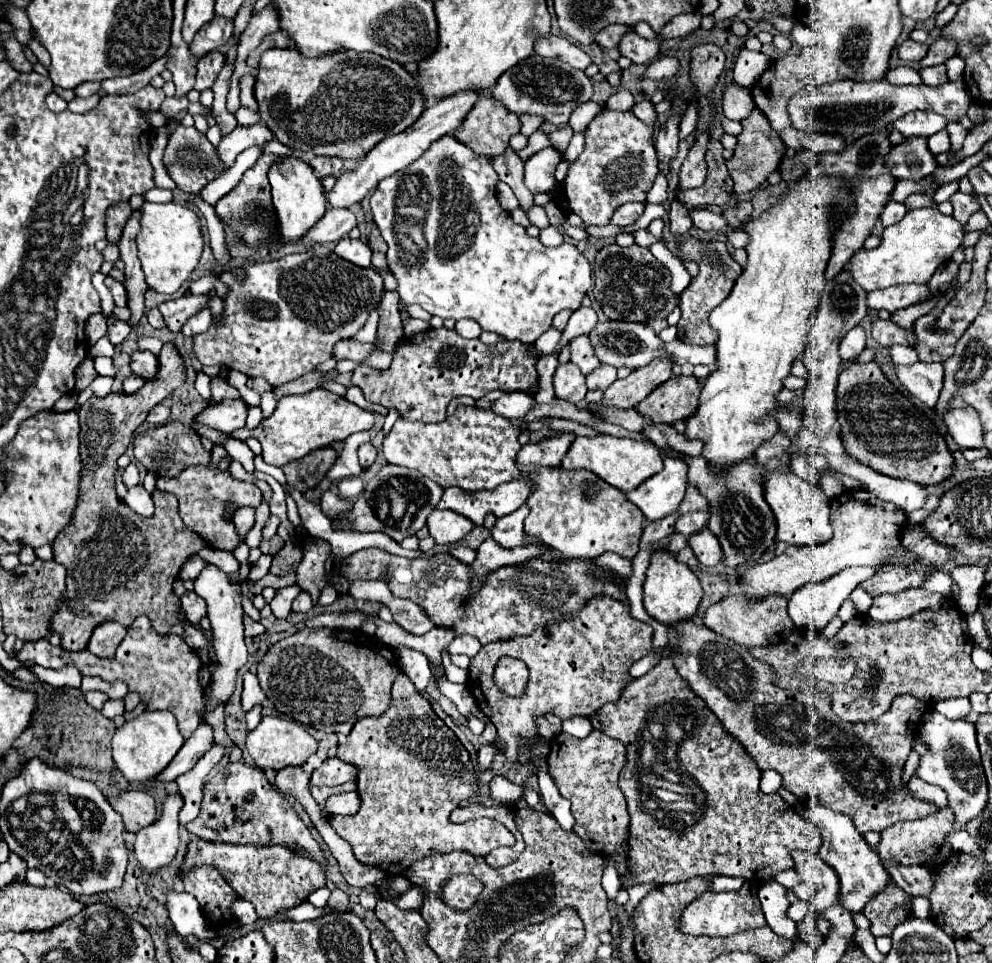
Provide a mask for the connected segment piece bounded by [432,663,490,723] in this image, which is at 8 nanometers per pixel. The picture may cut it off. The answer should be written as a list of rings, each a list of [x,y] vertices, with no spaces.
[[[432,663],[432,667],[434,667],[434,671],[438,671],[438,673],[440,673],[440,679],[436,679],[438,691],[440,691],[444,697],[448,697],[450,701],[454,701],[454,705],[458,707],[458,711],[460,711],[462,715],[474,713],[474,715],[476,715],[476,717],[480,717],[484,723],[490,723],[490,719],[486,719],[486,715],[482,713],[482,709],[478,709],[478,707],[476,707],[476,701],[474,701],[474,697],[472,697],[472,693],[468,691],[468,687],[466,687],[466,685],[450,683],[450,681],[446,679],[446,675],[444,675],[444,671],[440,669],[440,665],[438,665],[438,663]]]

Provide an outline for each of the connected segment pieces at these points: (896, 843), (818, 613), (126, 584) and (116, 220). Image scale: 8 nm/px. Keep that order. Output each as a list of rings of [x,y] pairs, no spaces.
[[[948,807],[946,811],[936,811],[922,819],[902,821],[896,823],[894,827],[888,827],[886,831],[882,831],[882,841],[876,849],[880,859],[898,859],[902,865],[920,865],[940,851],[944,835],[948,835],[952,829],[954,829],[954,813]]]
[[[876,565],[876,567],[850,567],[850,569],[844,569],[838,575],[830,577],[828,581],[800,587],[798,591],[794,591],[794,595],[790,595],[788,615],[792,617],[794,625],[798,625],[798,627],[808,625],[808,627],[814,627],[814,629],[822,631],[832,621],[832,617],[836,617],[842,601],[852,593],[852,589],[858,587],[860,583],[864,583],[866,579],[870,579],[876,571],[880,571],[880,567],[882,565]]]
[[[166,343],[162,347],[162,353],[158,355],[158,375],[146,381],[140,391],[132,395],[110,393],[108,397],[92,397],[78,409],[82,481],[80,481],[78,501],[74,507],[72,521],[62,529],[62,533],[52,543],[54,561],[66,567],[66,591],[62,593],[60,599],[62,603],[58,605],[56,615],[52,615],[50,619],[50,631],[60,635],[62,639],[60,647],[66,651],[84,651],[92,631],[102,621],[122,621],[130,625],[138,615],[146,615],[152,621],[152,627],[158,631],[158,635],[166,635],[170,627],[180,623],[180,619],[184,617],[180,599],[172,593],[172,583],[176,581],[182,563],[190,555],[198,553],[198,543],[200,549],[204,549],[206,543],[182,523],[178,515],[178,499],[174,495],[166,493],[166,499],[156,499],[154,519],[144,519],[138,513],[132,515],[132,511],[118,499],[114,489],[114,471],[118,467],[116,461],[132,441],[132,433],[146,419],[148,411],[154,405],[158,405],[162,399],[166,399],[184,381],[186,381],[186,369],[182,365],[182,357],[178,355],[174,345]]]
[[[122,201],[122,203],[110,205],[110,209],[106,211],[106,233],[110,243],[118,243],[130,215],[132,215],[132,207],[128,203]]]

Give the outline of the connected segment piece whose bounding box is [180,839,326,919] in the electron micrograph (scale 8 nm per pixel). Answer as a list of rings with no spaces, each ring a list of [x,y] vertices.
[[[204,839],[190,841],[188,855],[180,867],[182,873],[194,865],[216,865],[218,871],[226,877],[232,889],[246,901],[256,907],[258,917],[272,919],[280,909],[298,907],[308,899],[308,895],[326,885],[326,873],[318,863],[306,857],[296,857],[288,848],[281,845],[272,847],[252,847],[251,845],[231,845],[226,843],[210,843]]]

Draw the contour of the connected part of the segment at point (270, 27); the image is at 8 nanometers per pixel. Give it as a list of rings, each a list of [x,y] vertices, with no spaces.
[[[272,5],[264,7],[258,15],[254,15],[246,27],[246,31],[242,33],[240,37],[240,43],[238,43],[238,59],[236,59],[236,69],[234,69],[234,75],[232,75],[232,85],[230,85],[230,95],[228,95],[228,111],[230,113],[236,113],[238,107],[240,107],[240,99],[238,99],[238,79],[246,73],[254,75],[256,71],[250,71],[250,67],[246,65],[246,57],[252,49],[256,49],[260,45],[260,41],[278,31],[278,17],[276,17],[276,11]]]

